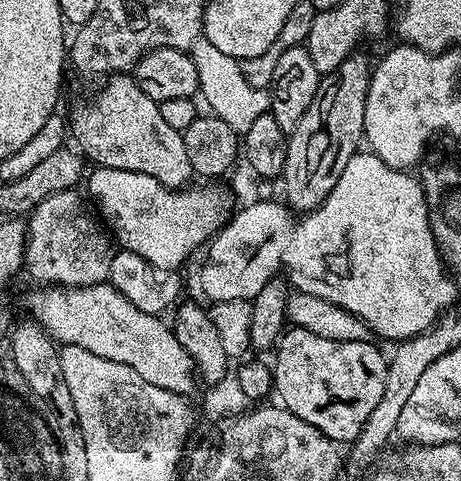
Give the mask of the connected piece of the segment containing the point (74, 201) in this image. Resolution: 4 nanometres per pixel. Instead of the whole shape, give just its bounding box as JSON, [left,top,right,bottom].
[25,189,111,287]

